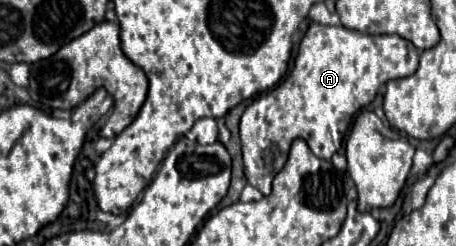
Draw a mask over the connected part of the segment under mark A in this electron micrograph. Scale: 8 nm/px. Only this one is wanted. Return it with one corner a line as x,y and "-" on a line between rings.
313,22
301,40
299,54
291,74
273,90
257,96
241,116
241,150
245,176
251,186
259,188
263,196
271,194
271,182
275,174
285,166
289,146
293,140
303,138
311,152
321,160
331,160
331,156
341,148
343,138
353,122
353,116
373,102
379,88
393,78
405,78
415,74
419,64
417,48
401,36
369,36
345,26
323,26

